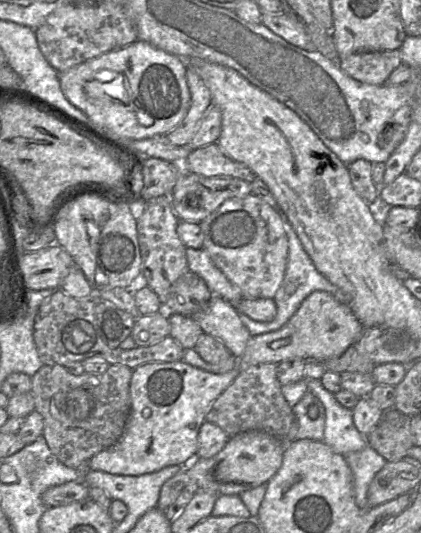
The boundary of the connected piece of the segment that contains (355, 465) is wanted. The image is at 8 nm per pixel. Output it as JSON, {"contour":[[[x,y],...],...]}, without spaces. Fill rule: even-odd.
{"contour":[[[368,445],[360,451],[348,453],[345,460],[353,474],[356,504],[361,510],[366,510],[369,508],[367,502],[369,485],[387,461]]]}

